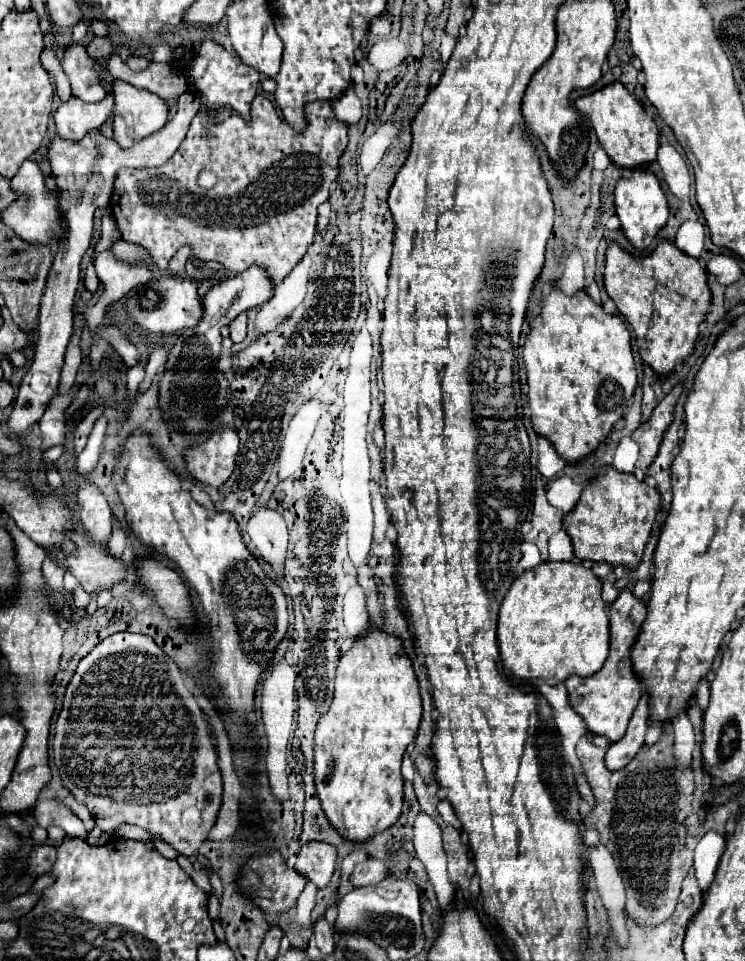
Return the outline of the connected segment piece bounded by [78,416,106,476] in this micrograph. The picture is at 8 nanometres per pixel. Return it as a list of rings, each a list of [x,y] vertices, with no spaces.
[[[100,416],[92,428],[86,448],[78,454],[78,474],[80,476],[86,476],[96,466],[100,448],[102,448],[102,440],[104,440],[104,430],[106,430],[106,416]]]

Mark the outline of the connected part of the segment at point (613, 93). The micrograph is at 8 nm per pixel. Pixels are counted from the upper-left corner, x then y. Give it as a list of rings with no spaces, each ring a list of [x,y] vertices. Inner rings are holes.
[[[612,82],[598,92],[586,94],[576,100],[576,108],[592,120],[592,128],[600,140],[600,146],[608,152],[612,162],[620,168],[638,168],[656,160],[660,146],[660,132],[652,118],[646,116],[644,106],[624,88],[620,82]]]

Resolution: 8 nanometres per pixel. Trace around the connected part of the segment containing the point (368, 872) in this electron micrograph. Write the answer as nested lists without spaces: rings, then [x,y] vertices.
[[[368,858],[366,862],[358,864],[350,876],[350,882],[360,888],[360,886],[368,886],[368,884],[378,884],[382,882],[386,876],[390,874],[388,866],[382,860],[376,858]]]

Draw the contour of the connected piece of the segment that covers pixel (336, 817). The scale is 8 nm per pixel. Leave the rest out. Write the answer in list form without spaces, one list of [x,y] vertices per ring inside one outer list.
[[[374,626],[370,628],[370,632],[360,638],[360,640],[354,640],[352,648],[348,650],[348,654],[344,654],[338,662],[338,670],[336,670],[336,690],[334,690],[334,700],[328,708],[326,714],[322,714],[320,722],[318,722],[318,728],[316,728],[316,734],[314,734],[314,786],[316,786],[316,794],[320,798],[320,806],[330,822],[332,828],[336,828],[336,832],[350,840],[350,842],[366,842],[370,840],[372,836],[384,832],[386,828],[394,826],[394,822],[398,822],[400,818],[400,812],[402,812],[402,802],[404,802],[404,780],[402,780],[402,774],[400,774],[400,764],[402,764],[402,758],[404,758],[404,752],[408,748],[408,744],[414,742],[416,734],[418,734],[418,726],[420,726],[420,720],[422,720],[422,698],[420,698],[420,688],[418,688],[418,680],[414,676],[414,670],[412,670],[412,662],[410,658],[404,654],[402,650],[402,642],[394,636],[388,636],[386,632],[382,630],[376,630]]]

